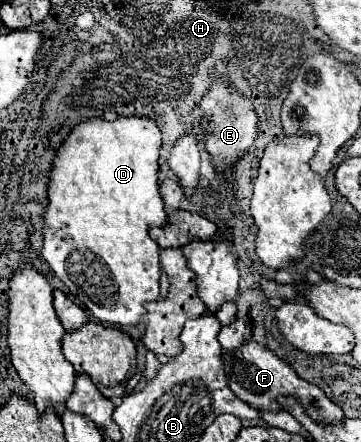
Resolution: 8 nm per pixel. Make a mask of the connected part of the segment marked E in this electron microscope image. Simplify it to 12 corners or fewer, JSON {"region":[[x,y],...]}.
{"region":[[217,80],[199,104],[205,150],[233,164],[257,138],[251,102]]}

